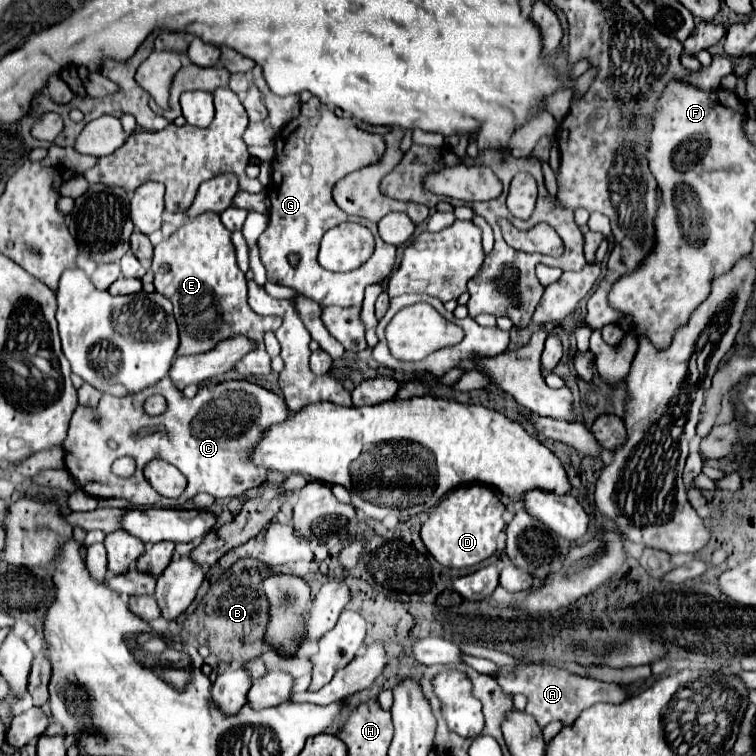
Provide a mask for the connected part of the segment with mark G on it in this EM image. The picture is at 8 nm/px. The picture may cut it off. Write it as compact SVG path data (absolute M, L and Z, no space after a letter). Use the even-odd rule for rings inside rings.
M316 97L302 105L298 119L290 121L290 125L278 133L278 149L272 161L272 181L268 187L270 225L258 237L260 259L268 269L268 281L296 289L298 293L314 299L320 307L362 307L364 289L368 285L382 283L390 275L396 261L396 247L378 237L376 223L356 215L346 215L340 207L336 207L332 187L344 175L378 161L382 153L384 141L380 135L366 133L352 121L336 117L336 113L322 105ZM342 221L358 221L368 227L376 237L376 249L362 267L350 273L332 273L322 269L316 257L324 233ZM290 253L300 255L300 263L296 267L288 263Z

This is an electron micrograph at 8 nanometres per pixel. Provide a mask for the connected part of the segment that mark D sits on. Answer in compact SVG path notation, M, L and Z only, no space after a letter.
M470 483L454 489L432 509L430 517L422 525L420 537L426 549L446 567L472 567L496 553L498 535L504 529L504 505L496 493L482 483Z

